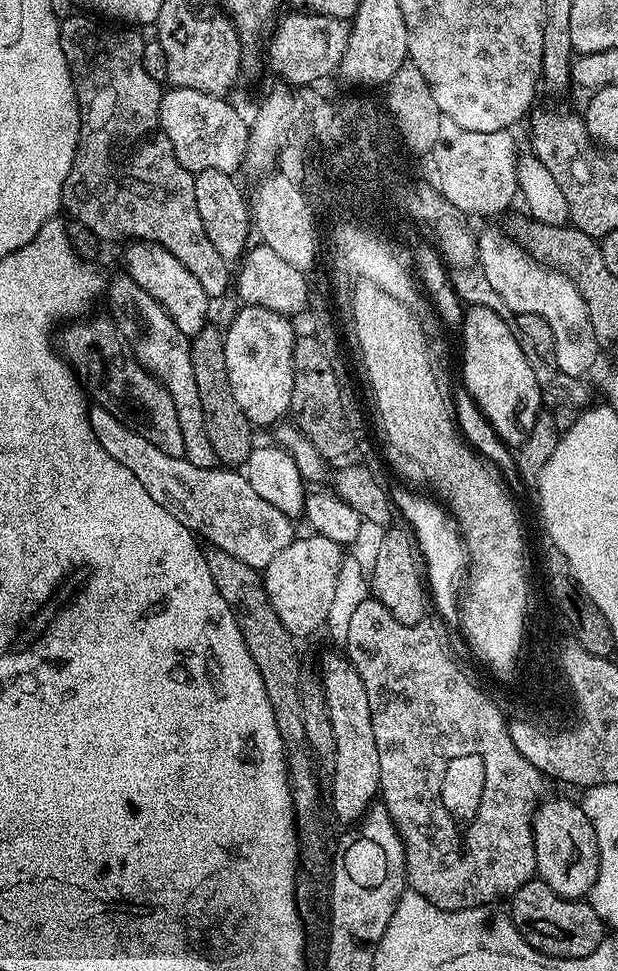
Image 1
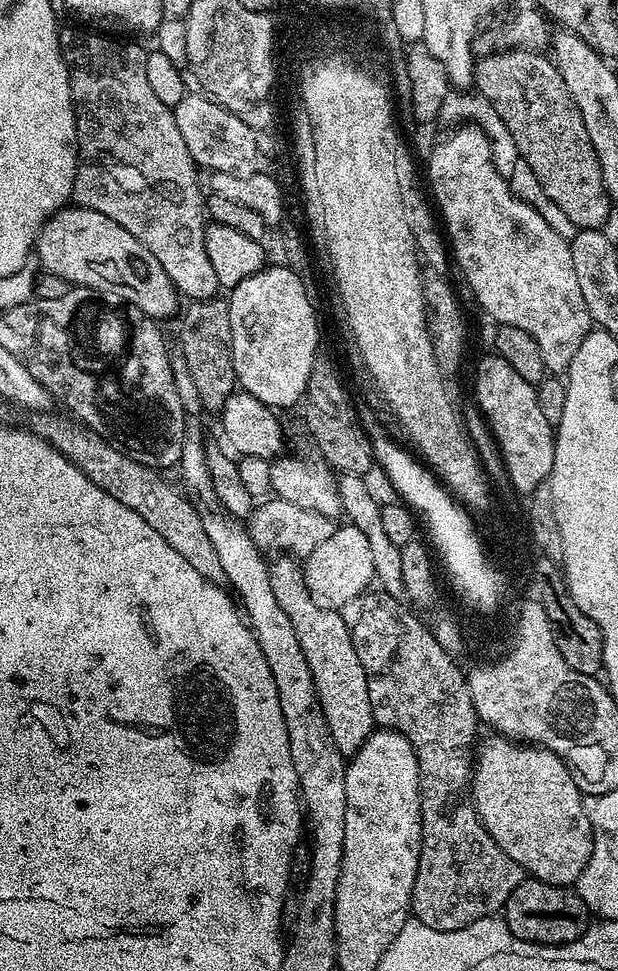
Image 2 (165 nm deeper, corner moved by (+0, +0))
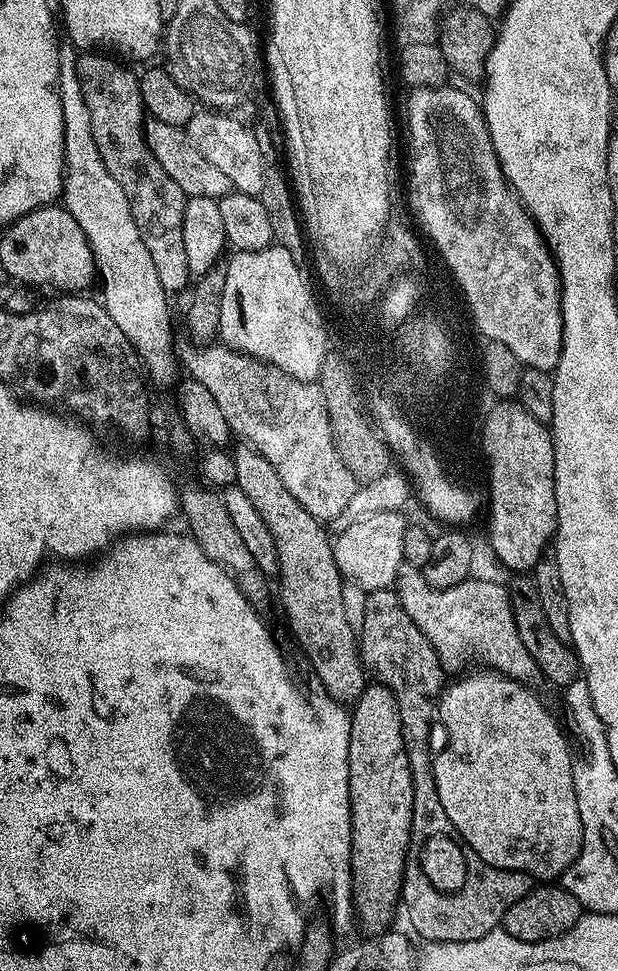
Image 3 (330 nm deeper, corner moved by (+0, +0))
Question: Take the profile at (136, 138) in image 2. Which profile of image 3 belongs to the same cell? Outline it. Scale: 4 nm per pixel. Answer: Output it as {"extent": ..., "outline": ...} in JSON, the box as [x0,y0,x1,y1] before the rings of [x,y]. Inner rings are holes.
{"extent":[76,51,190,294],"outline":[[[85,51],[76,57],[78,82],[82,82],[82,98],[90,110],[90,130],[94,134],[98,154],[102,154],[106,170],[110,170],[110,174],[118,178],[122,190],[126,190],[142,242],[146,242],[146,250],[150,250],[150,258],[154,258],[158,282],[162,282],[165,292],[175,294],[184,287],[185,291],[190,284],[186,245],[182,243],[182,214],[186,197],[178,182],[174,182],[174,178],[170,178],[162,166],[158,166],[154,154],[148,149],[148,143],[144,140],[146,113],[140,81],[137,73],[123,68],[119,63],[123,64],[111,55]]]}

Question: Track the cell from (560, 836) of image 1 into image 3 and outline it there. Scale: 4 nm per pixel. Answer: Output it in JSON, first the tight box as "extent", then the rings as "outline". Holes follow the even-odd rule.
{"extent":[432,671,582,882],"outline":[[[480,671],[484,672],[464,676],[453,684],[451,681],[441,692],[438,701],[438,720],[444,723],[444,728],[448,731],[448,745],[440,753],[437,751],[432,761],[432,773],[442,808],[446,810],[446,816],[450,818],[454,830],[458,830],[460,837],[474,850],[474,854],[478,854],[478,858],[482,858],[482,862],[511,872],[525,872],[527,876],[540,882],[555,881],[575,862],[582,846],[582,822],[578,814],[578,798],[574,794],[574,774],[572,773],[574,752],[568,749],[568,740],[564,737],[559,722],[552,717],[551,710],[527,688],[529,686],[527,683],[503,676],[501,672]]]}

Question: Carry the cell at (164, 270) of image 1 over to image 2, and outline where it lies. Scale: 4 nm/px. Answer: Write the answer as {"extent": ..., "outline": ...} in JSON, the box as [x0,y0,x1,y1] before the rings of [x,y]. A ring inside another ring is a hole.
{"extent":[34,206,181,322],"outline":[[[79,206],[61,208],[41,226],[34,256],[40,259],[47,275],[64,279],[72,286],[103,290],[109,284],[112,288],[121,288],[132,299],[129,300],[131,307],[142,310],[157,322],[164,322],[167,316],[175,317],[181,307],[181,297],[162,268],[162,262],[158,262],[130,230],[122,230],[114,218],[106,218],[106,214],[98,214],[98,210]]]}

